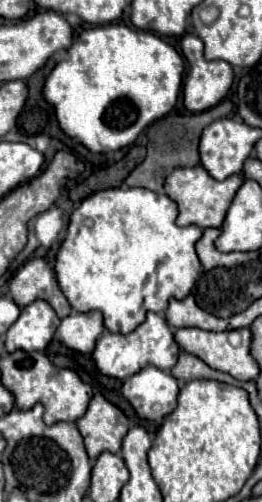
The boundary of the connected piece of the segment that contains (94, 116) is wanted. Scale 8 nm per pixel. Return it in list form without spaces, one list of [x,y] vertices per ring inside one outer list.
[[[100,25],[84,29],[68,47],[68,57],[60,61],[44,81],[42,95],[54,107],[60,129],[80,141],[92,153],[118,151],[136,141],[140,131],[152,121],[164,117],[178,99],[182,87],[184,61],[178,51],[150,31],[132,29],[126,25]]]

